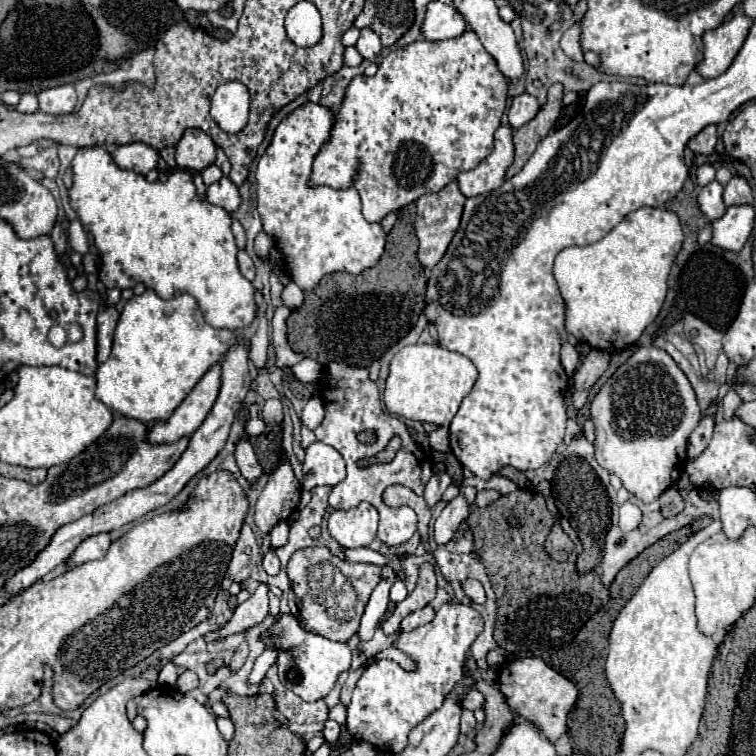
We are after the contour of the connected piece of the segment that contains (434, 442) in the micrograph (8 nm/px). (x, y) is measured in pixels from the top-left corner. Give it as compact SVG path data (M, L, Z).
M446 427L434 429L428 437L430 437L430 447L432 447L434 451L446 453L446 451L450 449L450 447L448 447L448 429L446 429Z

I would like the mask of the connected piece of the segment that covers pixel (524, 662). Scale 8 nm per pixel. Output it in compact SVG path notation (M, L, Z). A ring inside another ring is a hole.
M518 659L508 663L502 673L502 695L506 697L506 703L512 711L516 711L520 717L534 721L534 725L552 741L556 743L566 733L566 719L570 709L576 703L578 689L572 681L550 669L542 659Z

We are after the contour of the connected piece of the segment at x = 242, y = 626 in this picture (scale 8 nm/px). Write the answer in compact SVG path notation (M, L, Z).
M260 583L260 587L254 591L254 595L246 603L238 605L232 619L218 633L208 633L206 639L216 641L216 639L222 639L222 637L228 637L234 633L242 633L242 631L262 623L266 619L266 615L268 615L268 587L264 583Z

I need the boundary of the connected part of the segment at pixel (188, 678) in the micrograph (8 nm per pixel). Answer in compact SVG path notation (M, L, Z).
M184 671L184 673L178 677L176 687L178 687L182 693L188 693L190 689L196 689L196 687L198 687L198 677L196 677L196 673Z

